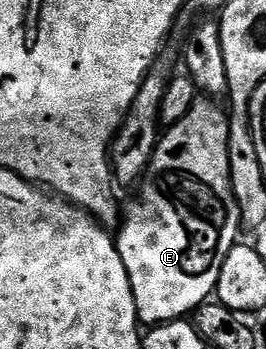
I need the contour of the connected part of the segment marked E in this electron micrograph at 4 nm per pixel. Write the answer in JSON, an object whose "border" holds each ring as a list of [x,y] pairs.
{"border":[[[200,97],[188,109],[183,119],[173,124],[170,131],[158,140],[158,148],[154,150],[154,156],[150,158],[150,166],[141,180],[142,203],[125,204],[124,214],[120,219],[120,226],[116,231],[118,252],[124,261],[124,269],[128,269],[128,281],[132,285],[132,293],[138,310],[138,321],[142,325],[157,325],[159,323],[171,323],[173,319],[186,319],[191,313],[198,310],[203,303],[207,302],[217,292],[220,269],[224,265],[224,257],[228,257],[230,250],[239,242],[238,227],[242,223],[242,214],[238,208],[238,198],[234,195],[234,186],[230,176],[230,116],[225,110],[217,107],[215,100],[210,97]]]}

